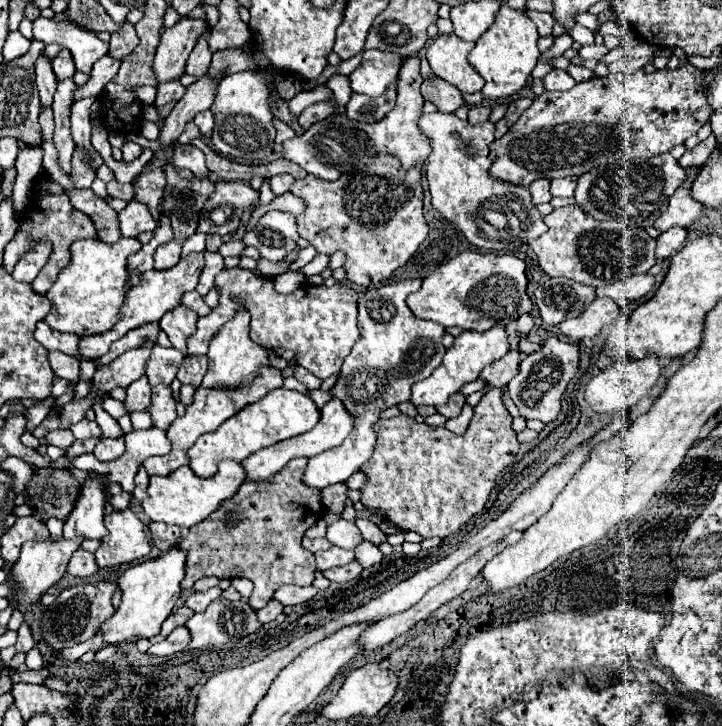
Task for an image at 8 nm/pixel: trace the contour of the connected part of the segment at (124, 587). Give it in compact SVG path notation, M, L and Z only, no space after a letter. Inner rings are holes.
M171 548L169 552L161 554L155 560L145 560L139 566L127 568L119 576L119 590L121 590L121 604L115 608L111 620L105 620L99 628L107 646L117 646L121 642L129 642L131 638L153 638L159 634L161 624L173 612L179 594L181 594L181 580L185 576L185 552L179 548Z

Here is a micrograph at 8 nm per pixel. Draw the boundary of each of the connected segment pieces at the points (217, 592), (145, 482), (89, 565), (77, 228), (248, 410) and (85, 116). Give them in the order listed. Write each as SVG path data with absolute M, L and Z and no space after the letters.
M219 586L209 588L207 592L193 592L193 594L187 598L185 606L191 608L193 612L203 612L203 610L205 610L213 600L217 600L219 596L221 596L221 588L219 588Z
M141 466L137 476L135 476L135 490L133 490L133 496L135 500L143 500L143 496L147 496L147 486L149 486L149 474L145 472L145 468Z
M83 548L75 550L75 554L71 556L71 560L67 564L67 572L71 576L77 576L77 578L93 576L97 570L99 570L99 566L95 562L95 556L91 552L85 552Z
M37 178L33 184L35 184L37 190L31 190L31 200L29 200L27 208L21 214L21 226L19 226L15 238L5 246L3 268L11 274L13 268L15 268L15 264L17 264L17 260L25 254L25 250L29 246L33 246L41 238L49 238L53 242L53 246L55 246L55 252L51 254L47 266L39 272L39 276L31 284L37 294L45 294L51 288L51 284L57 280L59 272L69 264L69 246L75 240L81 240L81 238L97 238L97 232L95 232L95 226L93 226L91 218L85 216L83 212L75 210L65 194L57 194L55 196L55 194L47 192L47 182L43 178Z
M277 388L271 394L267 394L263 400L245 406L237 416L225 420L215 432L199 436L199 440L187 452L187 456L189 456L187 466L197 476L209 478L211 474L217 472L217 464L223 458L231 458L231 460L241 462L261 448L267 448L267 446L273 446L281 440L309 432L319 422L319 416L321 416L321 410L315 406L315 402L309 396L299 394L295 390Z
M79 98L73 108L71 108L71 130L73 130L73 140L81 148L91 148L89 136L91 136L91 104L95 98Z

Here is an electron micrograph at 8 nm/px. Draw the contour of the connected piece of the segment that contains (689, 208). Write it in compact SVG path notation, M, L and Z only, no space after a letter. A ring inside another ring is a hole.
M681 186L671 196L669 208L667 208L667 212L663 216L659 216L659 220L655 222L655 228L659 232L665 232L665 230L669 230L673 226L687 228L687 226L691 226L701 216L701 210L703 210L703 206L697 200L691 198L689 190L685 190Z

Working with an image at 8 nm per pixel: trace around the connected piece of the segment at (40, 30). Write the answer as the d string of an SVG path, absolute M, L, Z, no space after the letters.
M37 18L33 22L33 38L45 42L45 45L61 44L69 48L77 70L85 74L89 74L91 66L107 54L107 42L68 21Z

